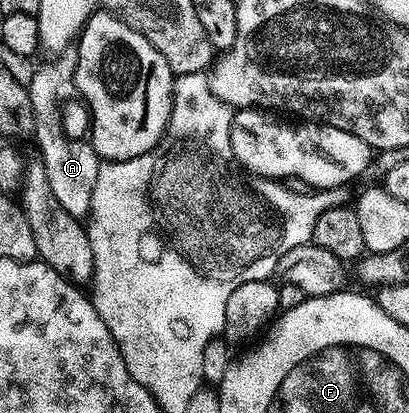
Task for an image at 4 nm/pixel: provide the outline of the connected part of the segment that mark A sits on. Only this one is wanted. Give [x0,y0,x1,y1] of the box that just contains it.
[27,53,102,221]

